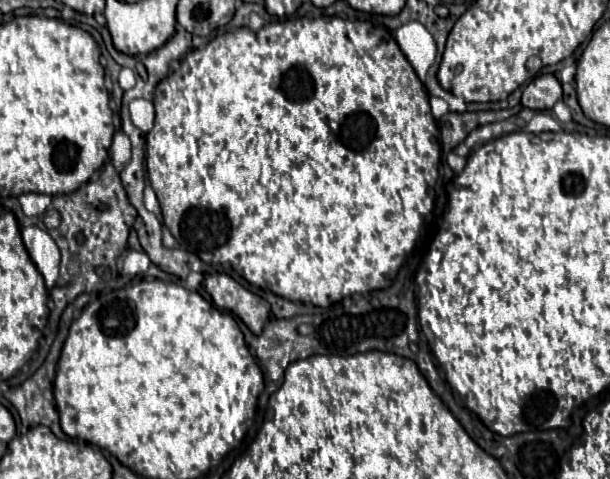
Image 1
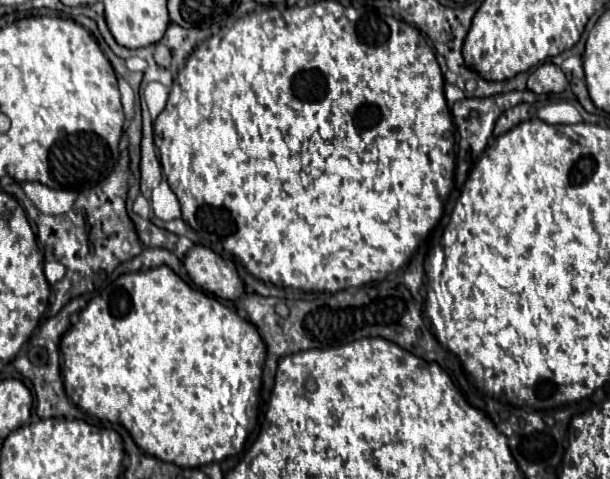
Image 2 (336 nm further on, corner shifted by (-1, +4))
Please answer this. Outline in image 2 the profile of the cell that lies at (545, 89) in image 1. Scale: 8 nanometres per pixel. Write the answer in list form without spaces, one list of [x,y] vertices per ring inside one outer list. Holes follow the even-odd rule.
[[[545,62],[539,68],[535,68],[527,80],[527,88],[535,94],[559,94],[563,92],[567,86],[567,78],[563,74],[563,70],[553,64],[553,62]]]

